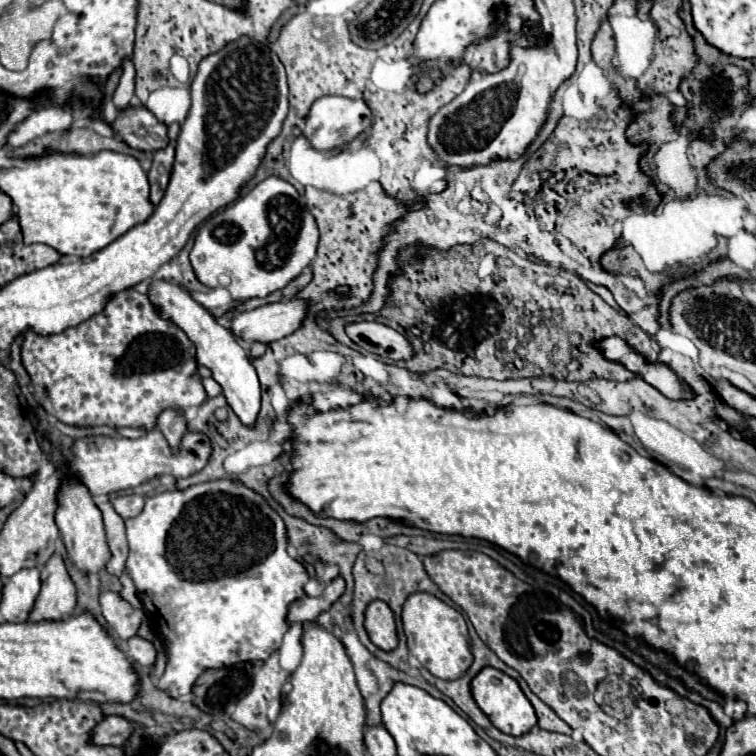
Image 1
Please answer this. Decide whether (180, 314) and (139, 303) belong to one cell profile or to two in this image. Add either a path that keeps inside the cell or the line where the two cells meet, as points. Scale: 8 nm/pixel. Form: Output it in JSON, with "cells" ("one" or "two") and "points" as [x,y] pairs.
{"cells":"two","points":[[148,294],[151,302],[160,311],[161,316],[166,317],[167,320],[171,320],[171,322],[179,326],[196,346],[198,365]]}

